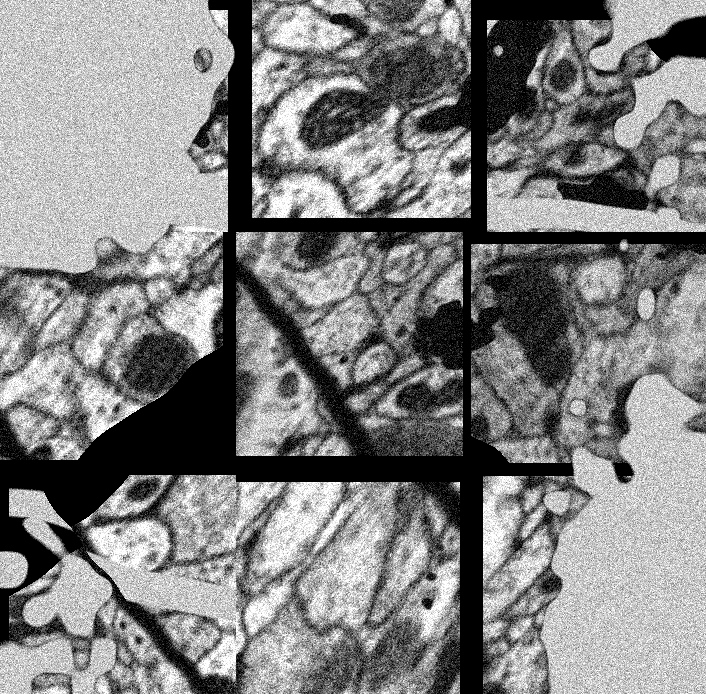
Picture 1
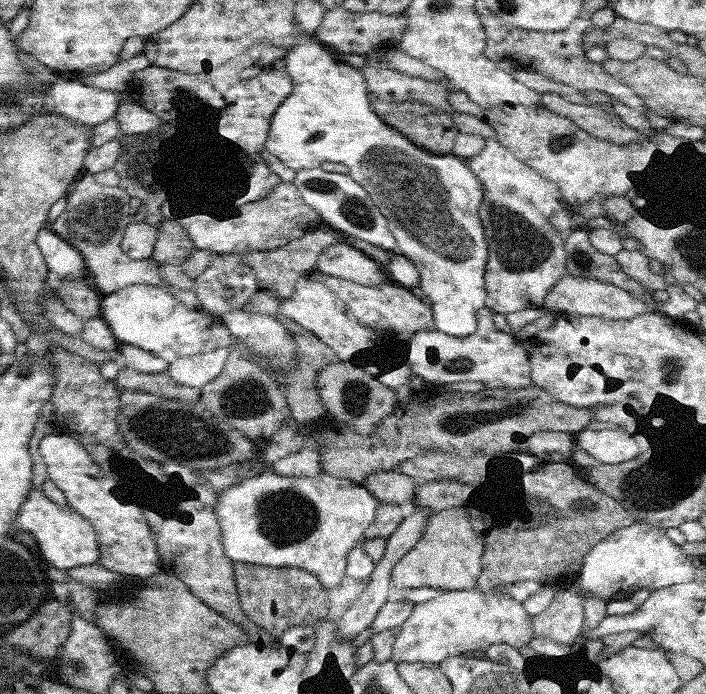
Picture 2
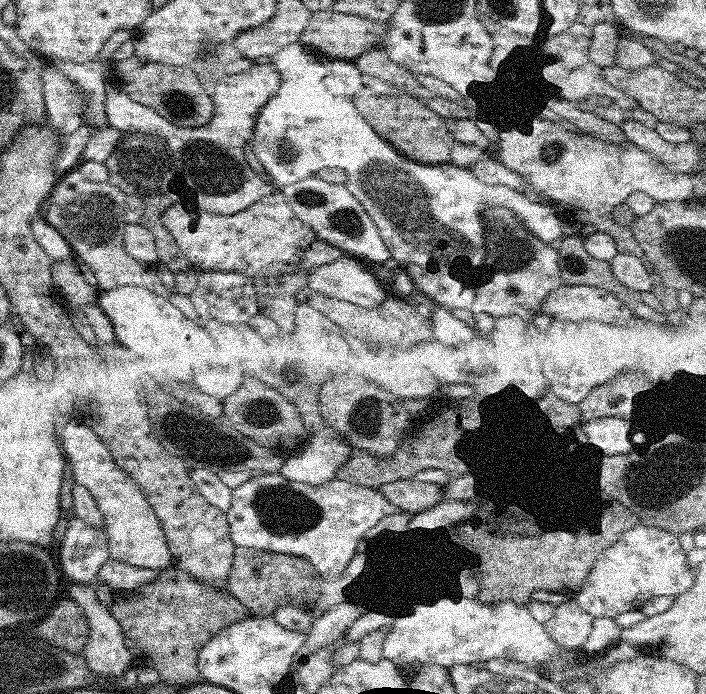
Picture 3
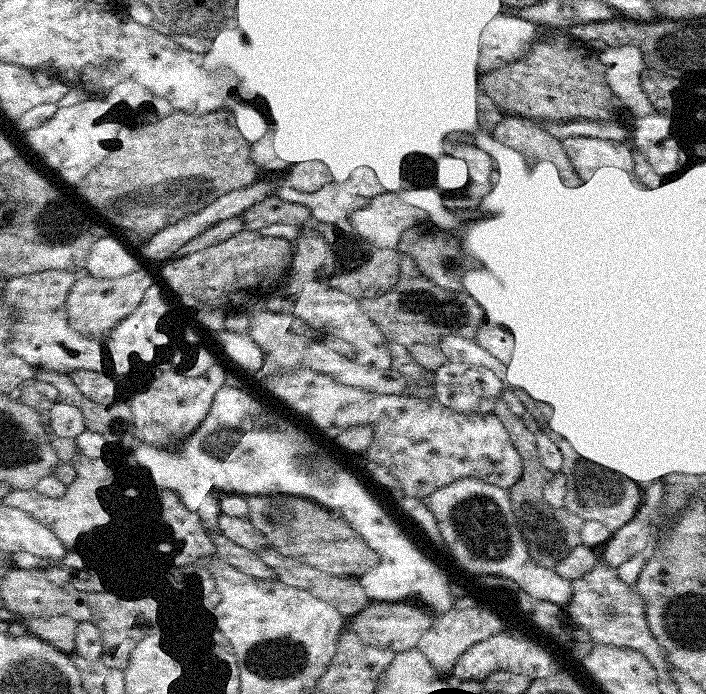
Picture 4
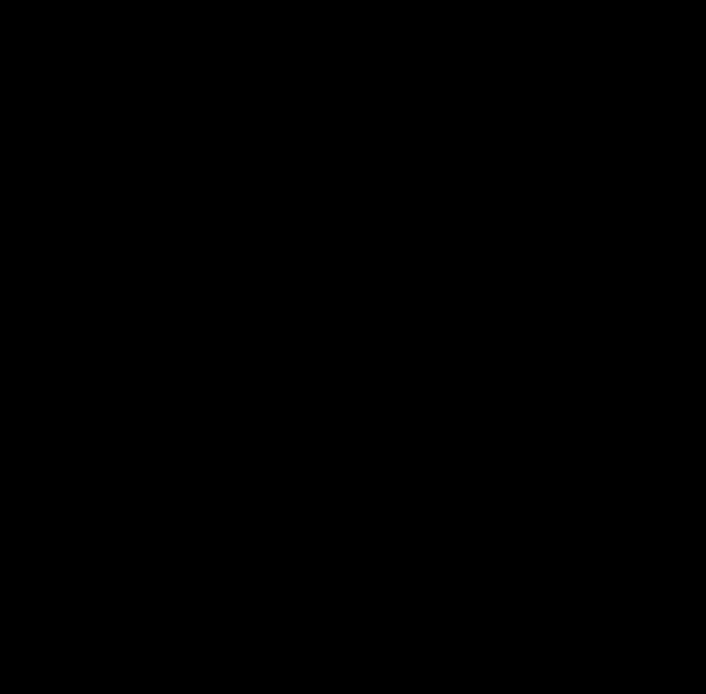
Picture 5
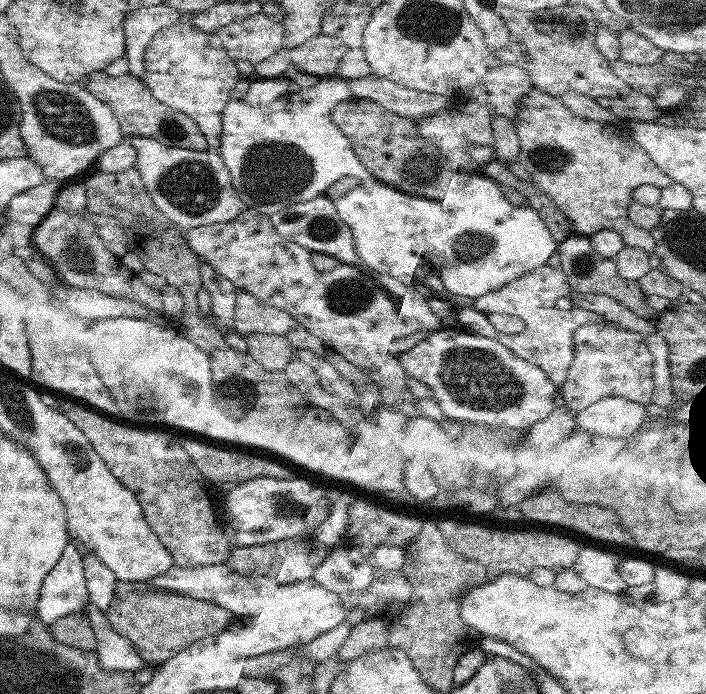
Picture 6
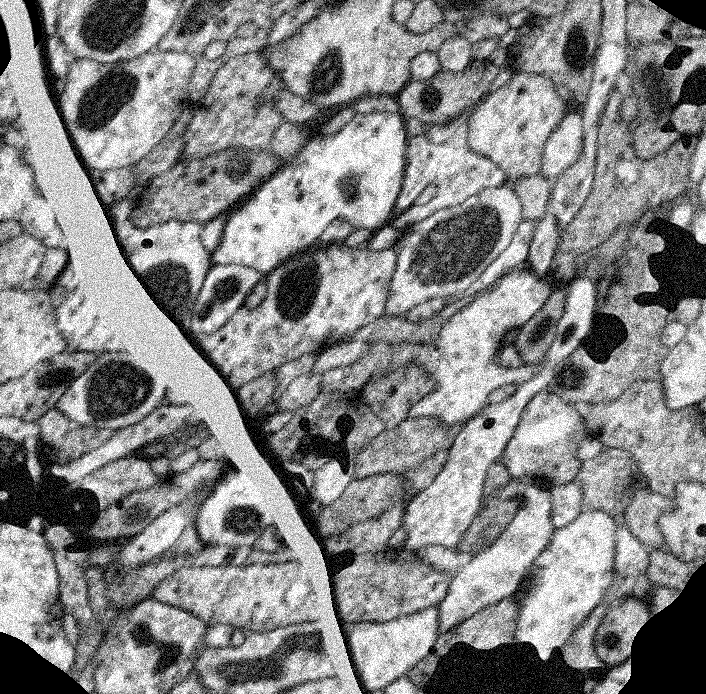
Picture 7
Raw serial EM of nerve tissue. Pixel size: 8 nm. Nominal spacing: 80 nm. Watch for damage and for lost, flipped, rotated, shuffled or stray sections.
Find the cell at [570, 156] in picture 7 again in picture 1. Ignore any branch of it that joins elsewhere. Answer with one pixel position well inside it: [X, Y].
[603, 281]

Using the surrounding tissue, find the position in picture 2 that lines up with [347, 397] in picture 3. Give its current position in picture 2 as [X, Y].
[337, 383]

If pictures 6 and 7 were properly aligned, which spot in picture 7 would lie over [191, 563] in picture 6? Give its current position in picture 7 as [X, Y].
[438, 602]

